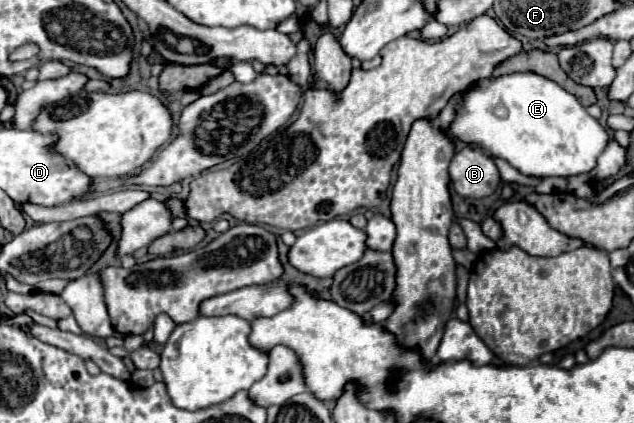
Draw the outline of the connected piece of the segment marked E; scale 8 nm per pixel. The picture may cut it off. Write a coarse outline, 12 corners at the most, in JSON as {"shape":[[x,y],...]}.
{"shape":[[537,73],[479,79],[449,135],[523,175],[589,173],[609,141]]}

